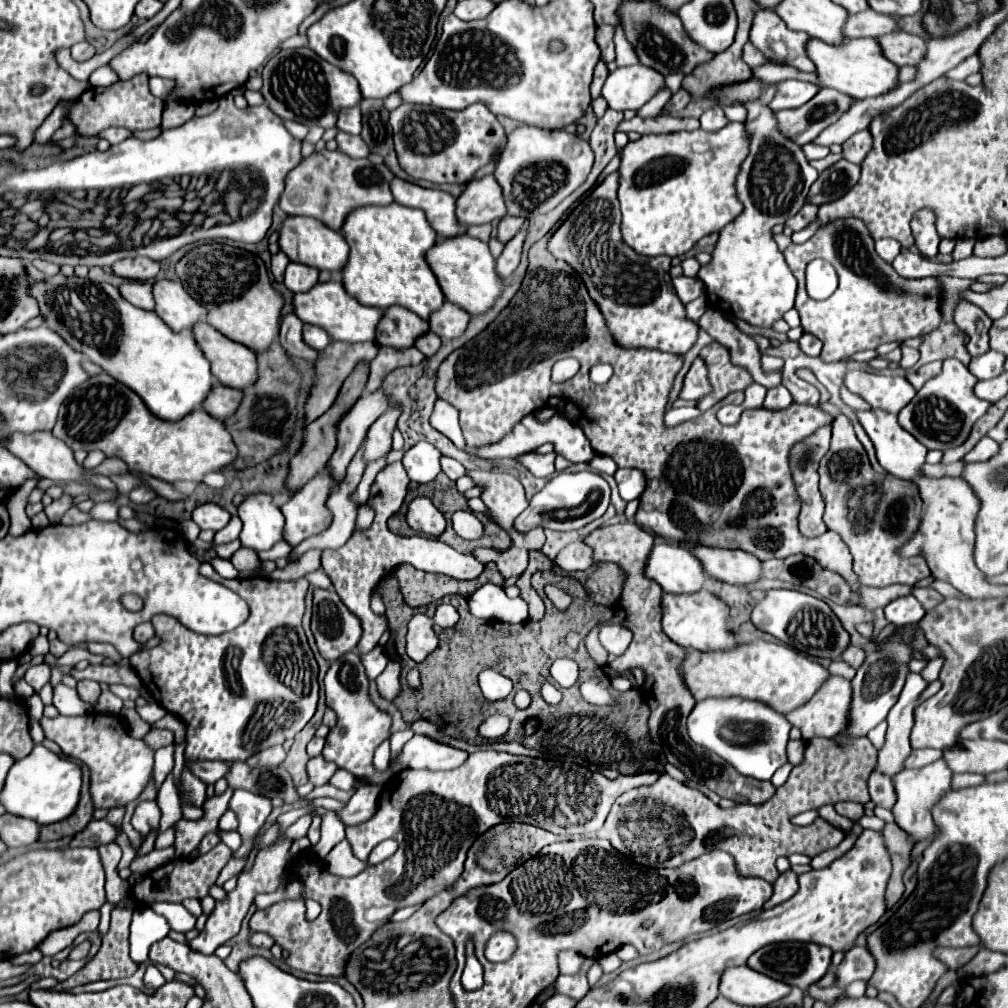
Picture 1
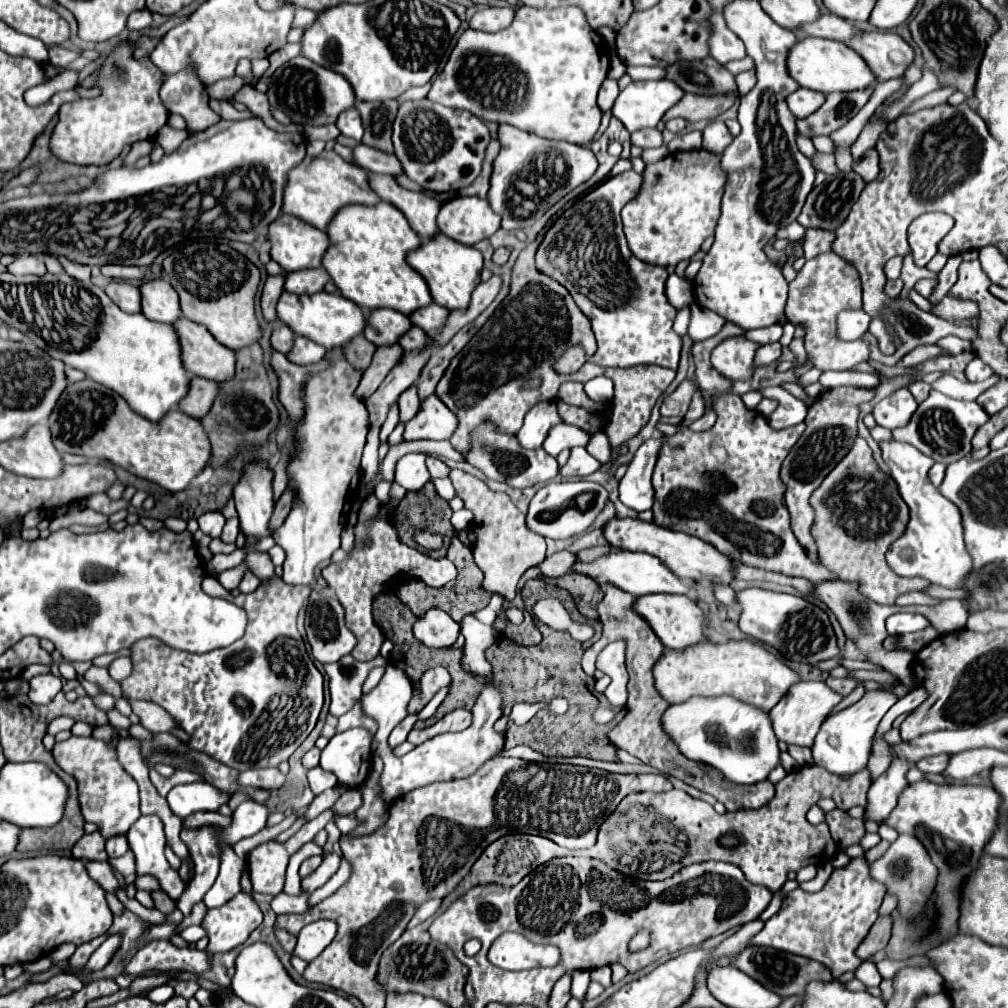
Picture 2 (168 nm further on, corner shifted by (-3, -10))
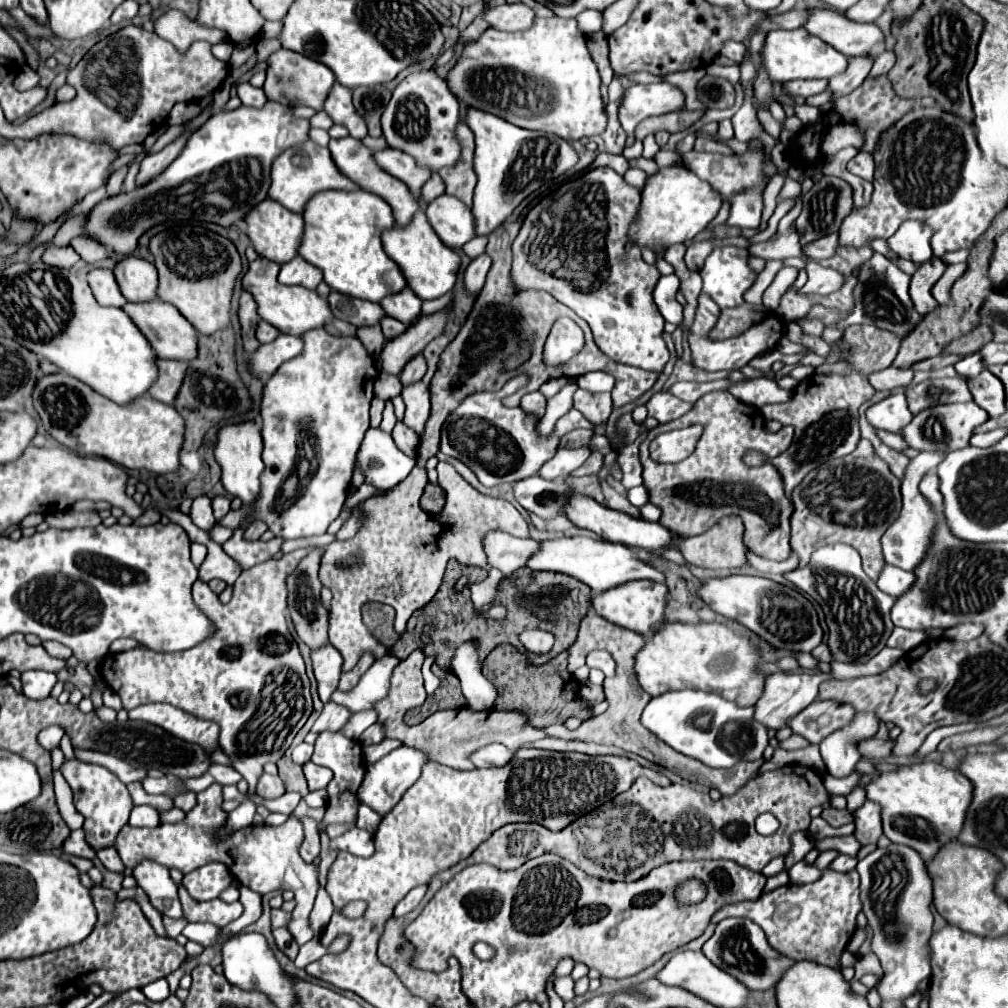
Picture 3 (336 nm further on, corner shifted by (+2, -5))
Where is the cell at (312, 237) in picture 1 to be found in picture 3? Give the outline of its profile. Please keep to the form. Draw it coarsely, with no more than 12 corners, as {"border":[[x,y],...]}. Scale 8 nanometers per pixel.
{"border":[[265,199],[243,221],[259,257],[297,255],[303,217]]}

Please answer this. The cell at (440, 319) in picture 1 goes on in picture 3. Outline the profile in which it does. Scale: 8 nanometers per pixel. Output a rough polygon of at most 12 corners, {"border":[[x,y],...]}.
{"border":[[409,287],[383,297],[387,317],[405,325],[421,313],[421,299]]}

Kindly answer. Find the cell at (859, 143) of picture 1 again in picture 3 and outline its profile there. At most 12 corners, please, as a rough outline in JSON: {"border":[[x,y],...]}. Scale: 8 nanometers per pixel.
{"border":[[857,153],[847,163],[853,175],[873,181],[873,157]]}

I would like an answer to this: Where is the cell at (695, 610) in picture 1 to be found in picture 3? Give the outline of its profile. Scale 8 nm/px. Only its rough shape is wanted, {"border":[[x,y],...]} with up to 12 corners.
{"border":[[627,581],[591,609],[649,637],[665,621],[667,587]]}

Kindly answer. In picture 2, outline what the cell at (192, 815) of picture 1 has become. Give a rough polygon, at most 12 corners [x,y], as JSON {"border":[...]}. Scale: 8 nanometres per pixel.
{"border":[[178,784],[166,796],[186,818],[214,812],[228,794],[211,784]]}

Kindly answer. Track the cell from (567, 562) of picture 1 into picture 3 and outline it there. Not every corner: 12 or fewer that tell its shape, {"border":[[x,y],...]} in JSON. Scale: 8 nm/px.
{"border":[[503,531],[483,535],[491,567],[505,577],[537,551],[533,539]]}

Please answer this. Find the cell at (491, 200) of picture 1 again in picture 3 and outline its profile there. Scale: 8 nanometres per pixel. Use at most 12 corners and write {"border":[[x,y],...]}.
{"border":[[451,195],[425,215],[439,239],[459,249],[475,237],[471,209]]}

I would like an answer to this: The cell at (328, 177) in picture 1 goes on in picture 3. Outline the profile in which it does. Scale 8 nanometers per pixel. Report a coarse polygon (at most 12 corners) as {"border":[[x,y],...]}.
{"border":[[313,141],[285,149],[269,197],[303,213],[317,191],[359,189]]}

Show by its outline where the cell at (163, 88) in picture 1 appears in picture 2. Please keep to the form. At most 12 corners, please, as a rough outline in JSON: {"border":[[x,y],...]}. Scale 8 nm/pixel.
{"border":[[190,72],[164,78],[168,112],[184,116],[198,132],[220,120],[208,92]]}

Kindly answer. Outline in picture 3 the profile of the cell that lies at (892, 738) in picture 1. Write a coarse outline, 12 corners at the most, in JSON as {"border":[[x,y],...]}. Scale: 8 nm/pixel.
{"border":[[865,801],[855,815],[855,839],[877,843],[883,835],[879,805]]}

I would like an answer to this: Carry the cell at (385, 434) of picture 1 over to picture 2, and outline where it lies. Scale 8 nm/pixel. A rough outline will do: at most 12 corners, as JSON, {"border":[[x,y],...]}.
{"border":[[414,386],[398,398],[400,422],[406,424],[418,414],[418,400]]}

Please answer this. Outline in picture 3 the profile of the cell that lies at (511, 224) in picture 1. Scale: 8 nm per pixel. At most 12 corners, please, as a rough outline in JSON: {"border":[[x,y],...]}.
{"border":[[485,253],[469,263],[463,285],[477,295],[483,289],[491,259]]}

